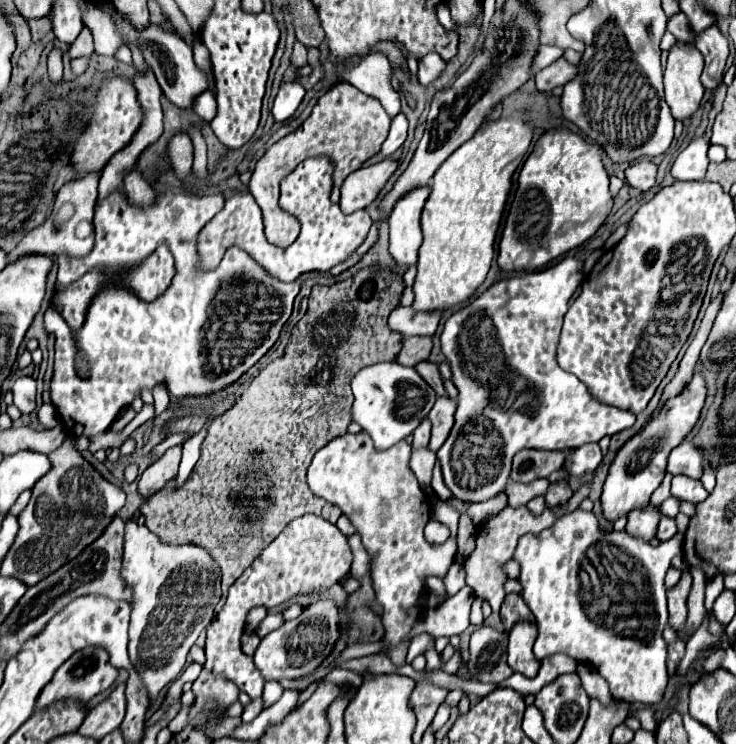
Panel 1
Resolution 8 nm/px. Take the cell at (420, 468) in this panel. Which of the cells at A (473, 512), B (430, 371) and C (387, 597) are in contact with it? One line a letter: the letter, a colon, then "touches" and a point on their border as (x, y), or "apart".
A: apart
B: apart
C: touches (414, 472)

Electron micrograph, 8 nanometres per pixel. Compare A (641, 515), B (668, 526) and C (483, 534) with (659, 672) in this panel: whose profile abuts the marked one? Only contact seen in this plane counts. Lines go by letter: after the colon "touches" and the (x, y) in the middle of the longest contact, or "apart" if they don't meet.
A: touches (637, 536)
B: touches (670, 537)
C: touches (541, 530)

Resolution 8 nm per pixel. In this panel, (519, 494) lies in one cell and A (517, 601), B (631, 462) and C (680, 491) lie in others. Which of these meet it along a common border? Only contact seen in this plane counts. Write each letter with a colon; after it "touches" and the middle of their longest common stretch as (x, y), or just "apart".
A: apart
B: apart
C: apart

